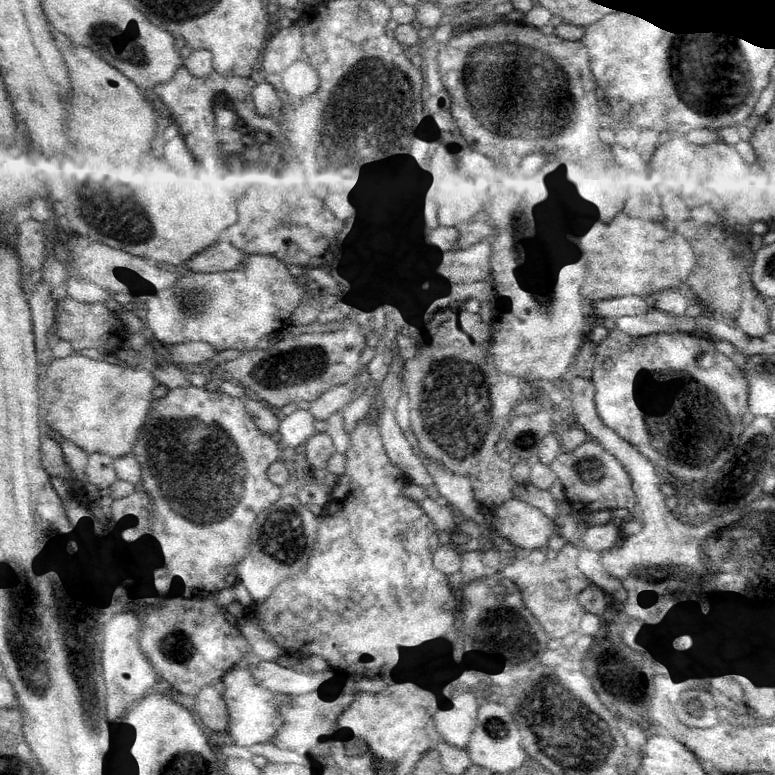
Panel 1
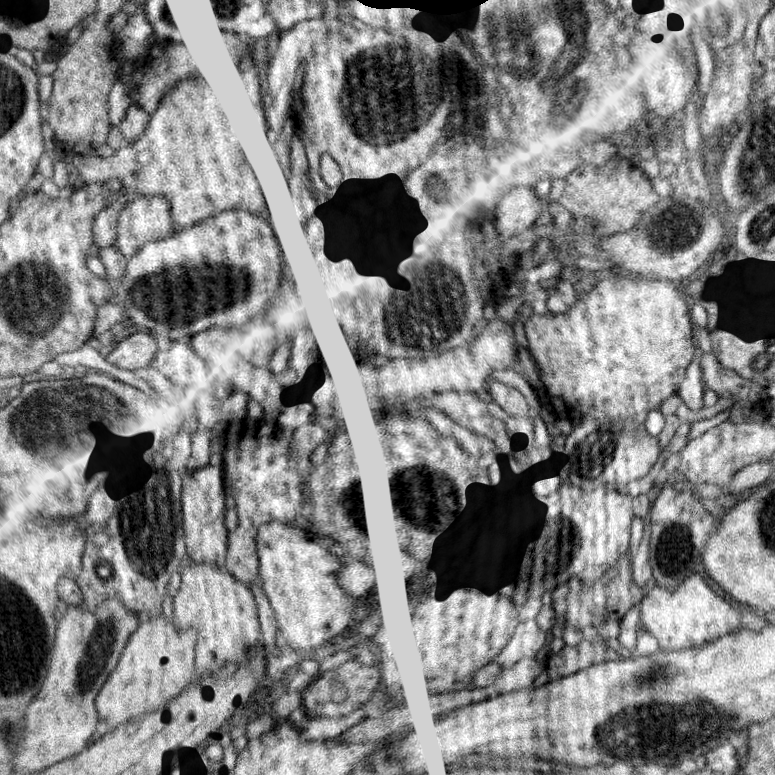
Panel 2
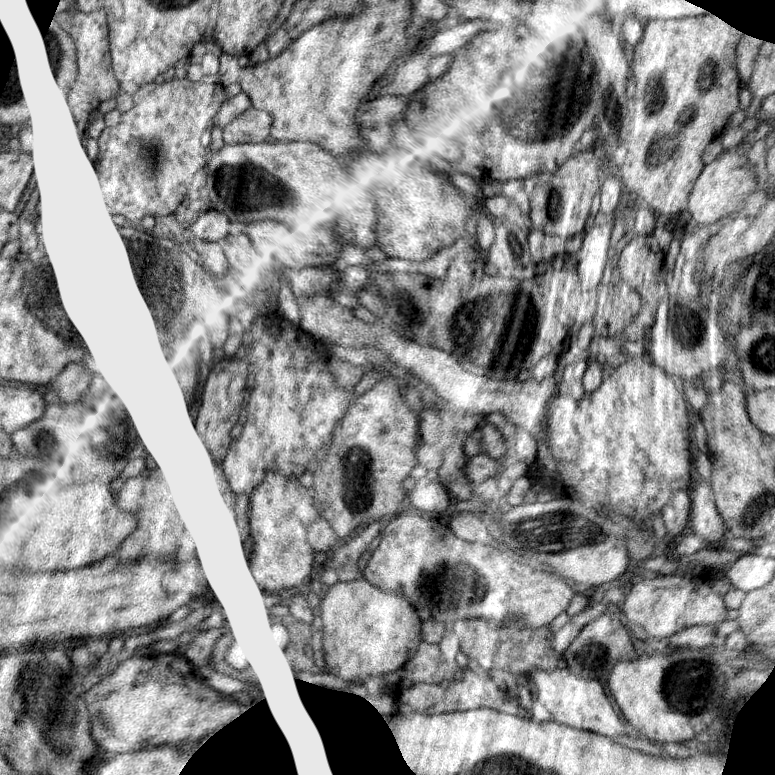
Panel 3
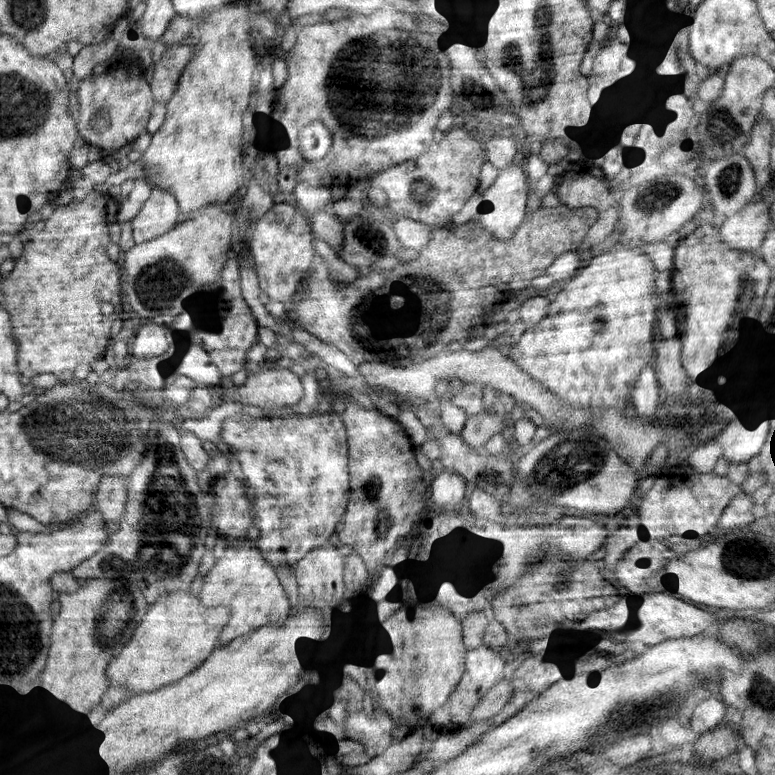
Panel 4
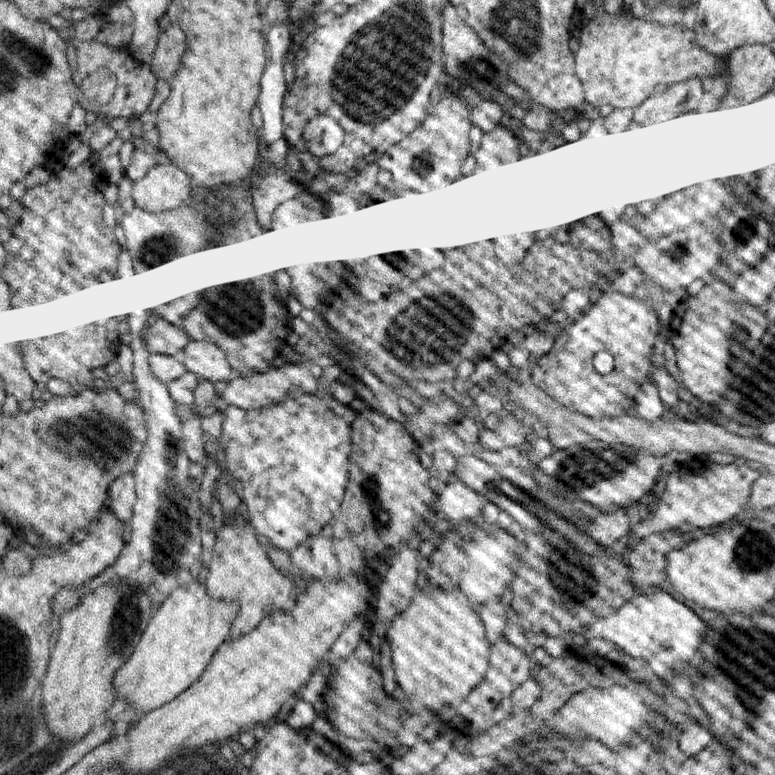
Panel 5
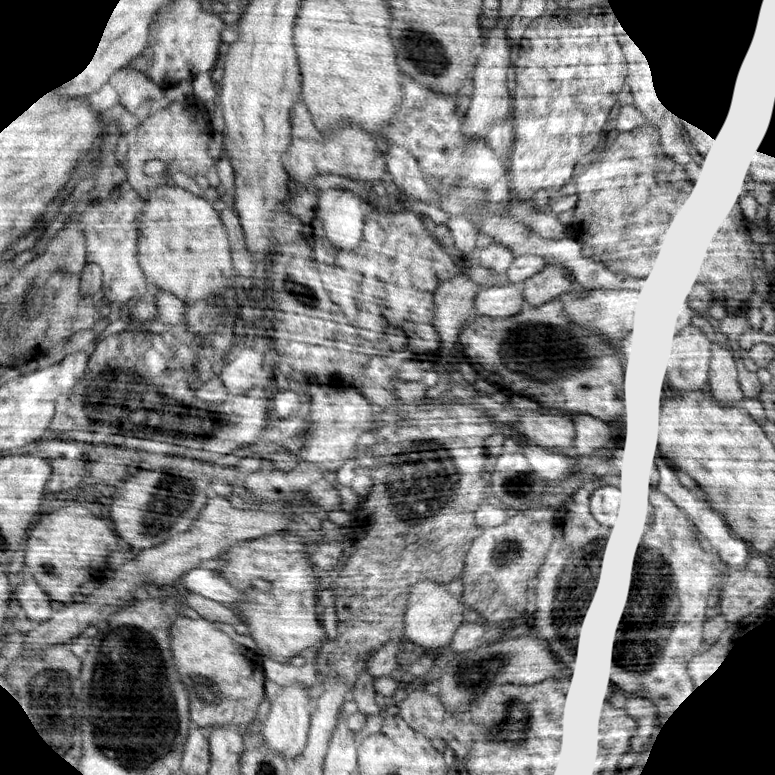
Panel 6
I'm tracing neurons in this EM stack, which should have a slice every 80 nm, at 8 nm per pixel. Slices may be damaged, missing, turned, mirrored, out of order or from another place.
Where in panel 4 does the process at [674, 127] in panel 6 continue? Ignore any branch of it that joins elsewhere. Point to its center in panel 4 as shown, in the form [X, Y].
[4, 357]

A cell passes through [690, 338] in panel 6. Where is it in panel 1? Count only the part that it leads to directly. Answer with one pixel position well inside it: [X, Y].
[596, 196]

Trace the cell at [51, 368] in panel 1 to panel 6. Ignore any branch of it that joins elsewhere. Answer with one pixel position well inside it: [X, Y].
[180, 240]

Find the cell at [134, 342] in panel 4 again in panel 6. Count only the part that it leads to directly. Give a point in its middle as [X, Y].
[548, 284]

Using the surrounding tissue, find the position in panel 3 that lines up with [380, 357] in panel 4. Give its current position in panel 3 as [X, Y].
[465, 353]

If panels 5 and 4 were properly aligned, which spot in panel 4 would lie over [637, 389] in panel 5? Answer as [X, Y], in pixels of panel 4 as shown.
[628, 357]

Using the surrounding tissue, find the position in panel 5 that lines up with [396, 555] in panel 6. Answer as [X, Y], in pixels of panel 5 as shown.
[499, 294]

